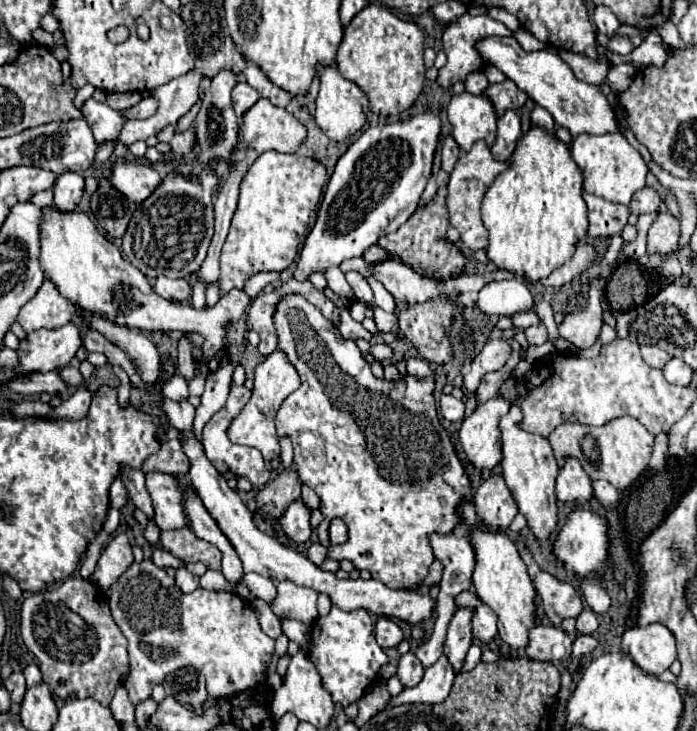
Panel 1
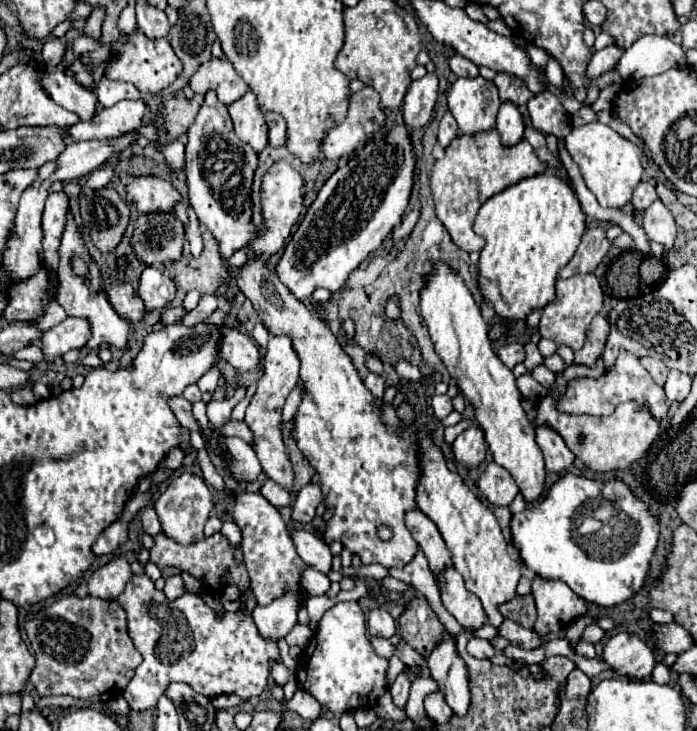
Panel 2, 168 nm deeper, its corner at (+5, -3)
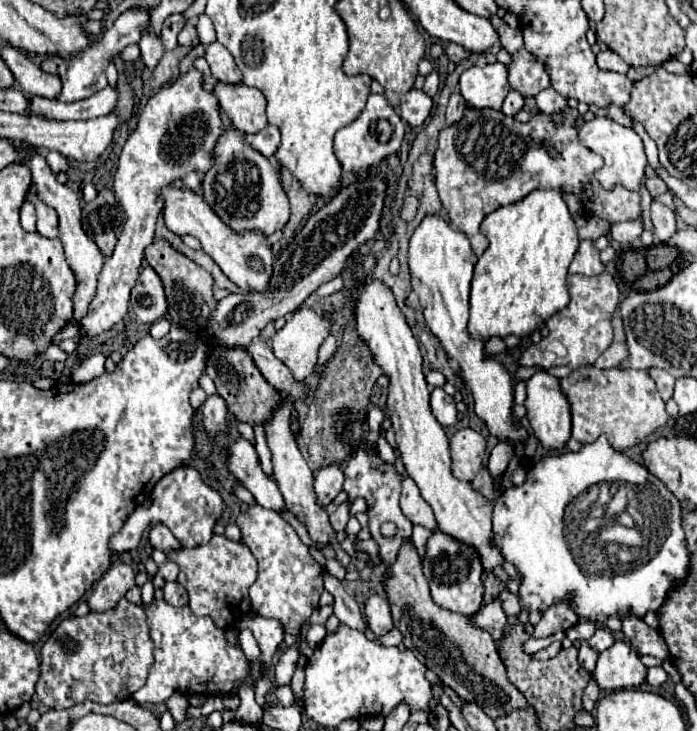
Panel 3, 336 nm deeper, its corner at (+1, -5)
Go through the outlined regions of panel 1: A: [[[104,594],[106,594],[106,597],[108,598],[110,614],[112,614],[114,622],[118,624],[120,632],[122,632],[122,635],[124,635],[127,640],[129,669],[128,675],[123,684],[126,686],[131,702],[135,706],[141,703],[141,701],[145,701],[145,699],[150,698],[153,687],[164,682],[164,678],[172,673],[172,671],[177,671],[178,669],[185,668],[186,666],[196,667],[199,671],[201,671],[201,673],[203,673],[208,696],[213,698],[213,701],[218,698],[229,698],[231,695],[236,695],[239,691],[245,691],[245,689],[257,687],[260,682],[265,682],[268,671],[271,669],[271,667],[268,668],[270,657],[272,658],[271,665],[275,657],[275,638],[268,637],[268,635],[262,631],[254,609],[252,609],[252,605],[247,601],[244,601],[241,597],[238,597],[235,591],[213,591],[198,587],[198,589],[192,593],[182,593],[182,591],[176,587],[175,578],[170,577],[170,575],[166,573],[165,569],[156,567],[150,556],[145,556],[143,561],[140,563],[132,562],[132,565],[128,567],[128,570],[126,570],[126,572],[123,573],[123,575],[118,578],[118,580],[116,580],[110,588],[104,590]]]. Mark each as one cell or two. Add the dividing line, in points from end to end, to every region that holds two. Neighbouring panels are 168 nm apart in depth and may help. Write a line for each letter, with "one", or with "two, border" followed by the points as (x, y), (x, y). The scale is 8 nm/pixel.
A: one

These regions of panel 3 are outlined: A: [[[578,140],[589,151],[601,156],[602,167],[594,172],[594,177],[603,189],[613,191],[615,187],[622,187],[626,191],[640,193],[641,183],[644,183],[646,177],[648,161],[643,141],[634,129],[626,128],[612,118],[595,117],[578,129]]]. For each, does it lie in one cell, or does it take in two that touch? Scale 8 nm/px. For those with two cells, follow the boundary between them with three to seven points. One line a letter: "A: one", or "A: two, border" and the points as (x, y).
A: one

